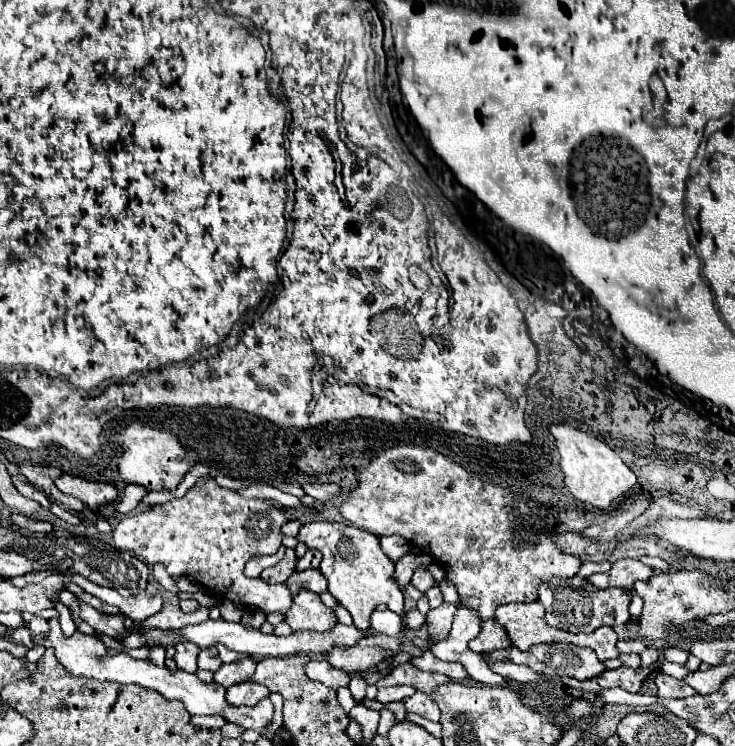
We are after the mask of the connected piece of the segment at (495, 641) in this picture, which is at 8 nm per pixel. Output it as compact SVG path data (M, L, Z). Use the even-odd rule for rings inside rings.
M488 619L484 623L484 629L480 629L478 637L474 637L470 641L470 649L474 653L490 653L490 651L496 651L496 649L504 649L508 645L510 643L508 643L506 631L494 619Z

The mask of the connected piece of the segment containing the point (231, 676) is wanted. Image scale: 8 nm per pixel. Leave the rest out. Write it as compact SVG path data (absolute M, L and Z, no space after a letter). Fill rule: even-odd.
M252 657L234 661L234 663L222 663L222 667L214 673L214 681L228 689L234 683L248 681L252 677L254 669L256 669L256 661Z

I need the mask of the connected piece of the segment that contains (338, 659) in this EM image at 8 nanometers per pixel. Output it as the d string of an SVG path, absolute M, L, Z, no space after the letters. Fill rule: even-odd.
M364 637L354 647L348 649L330 649L326 659L330 665L344 671L364 671L382 661L382 649L386 649L378 637Z

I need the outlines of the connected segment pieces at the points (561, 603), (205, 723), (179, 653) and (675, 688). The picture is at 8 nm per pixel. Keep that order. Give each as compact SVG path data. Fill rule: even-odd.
M582 577L572 579L550 579L538 585L538 599L546 609L544 619L548 625L572 633L592 633L602 625L624 625L630 621L628 605L630 595L626 589L596 589Z
M212 715L212 717L192 717L192 723L200 725L200 727L216 727L216 729L226 725L224 717L216 717L216 715Z
M182 641L176 645L176 665L178 669L184 669L188 673L196 673L198 671L198 665L196 665L196 657L200 653L200 647L198 645L192 645L188 641Z
M658 673L656 687L658 687L658 697L662 699L684 699L684 697L696 695L696 691L690 685L670 675L664 675L664 673Z

